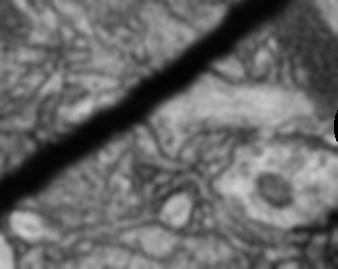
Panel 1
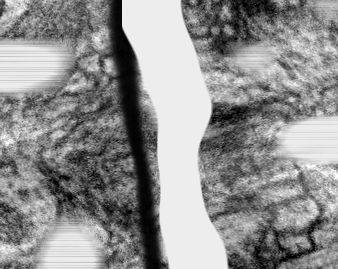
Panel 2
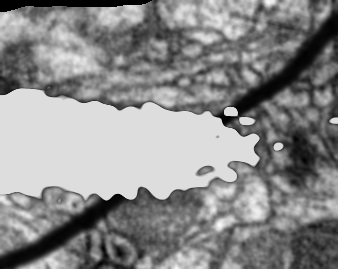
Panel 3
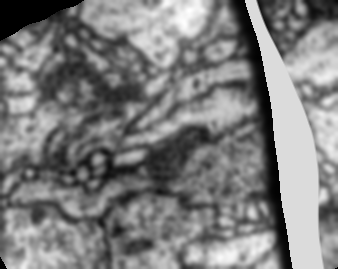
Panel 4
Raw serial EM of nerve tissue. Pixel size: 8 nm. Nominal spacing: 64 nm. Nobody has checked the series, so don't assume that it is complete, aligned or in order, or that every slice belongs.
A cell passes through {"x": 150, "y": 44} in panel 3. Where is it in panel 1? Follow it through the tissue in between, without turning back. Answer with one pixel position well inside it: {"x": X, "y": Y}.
{"x": 126, "y": 40}

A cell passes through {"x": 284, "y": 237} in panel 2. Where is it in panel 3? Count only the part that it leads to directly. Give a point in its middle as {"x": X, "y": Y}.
{"x": 252, "y": 205}

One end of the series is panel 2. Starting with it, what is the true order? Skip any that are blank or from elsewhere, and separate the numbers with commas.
2, 4, 1, 3

